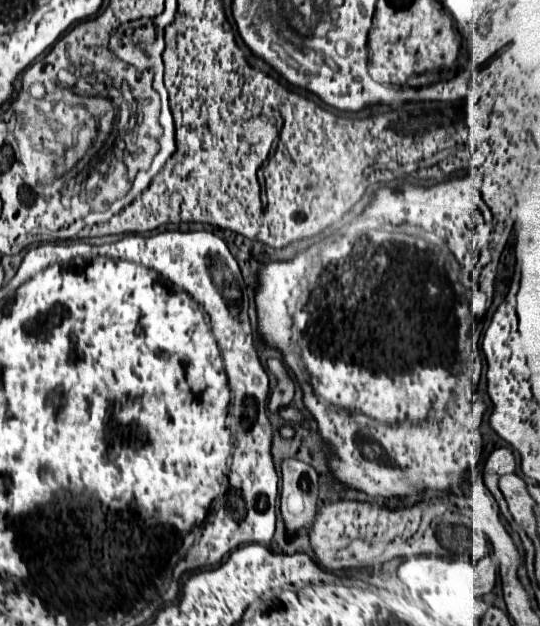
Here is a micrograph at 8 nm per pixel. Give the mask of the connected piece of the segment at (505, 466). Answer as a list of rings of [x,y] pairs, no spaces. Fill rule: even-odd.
[[[501,447],[501,449],[495,449],[495,451],[489,455],[489,459],[487,459],[485,467],[483,467],[485,485],[487,485],[487,489],[493,493],[493,497],[497,499],[499,509],[501,509],[501,513],[505,515],[505,519],[511,521],[511,523],[513,523],[513,517],[511,517],[511,513],[509,513],[509,509],[507,509],[507,503],[505,503],[505,499],[503,499],[503,495],[501,495],[497,483],[499,483],[499,477],[501,477],[501,475],[513,473],[513,471],[515,471],[515,465],[517,465],[517,463],[515,463],[513,451],[507,449],[507,447]]]

